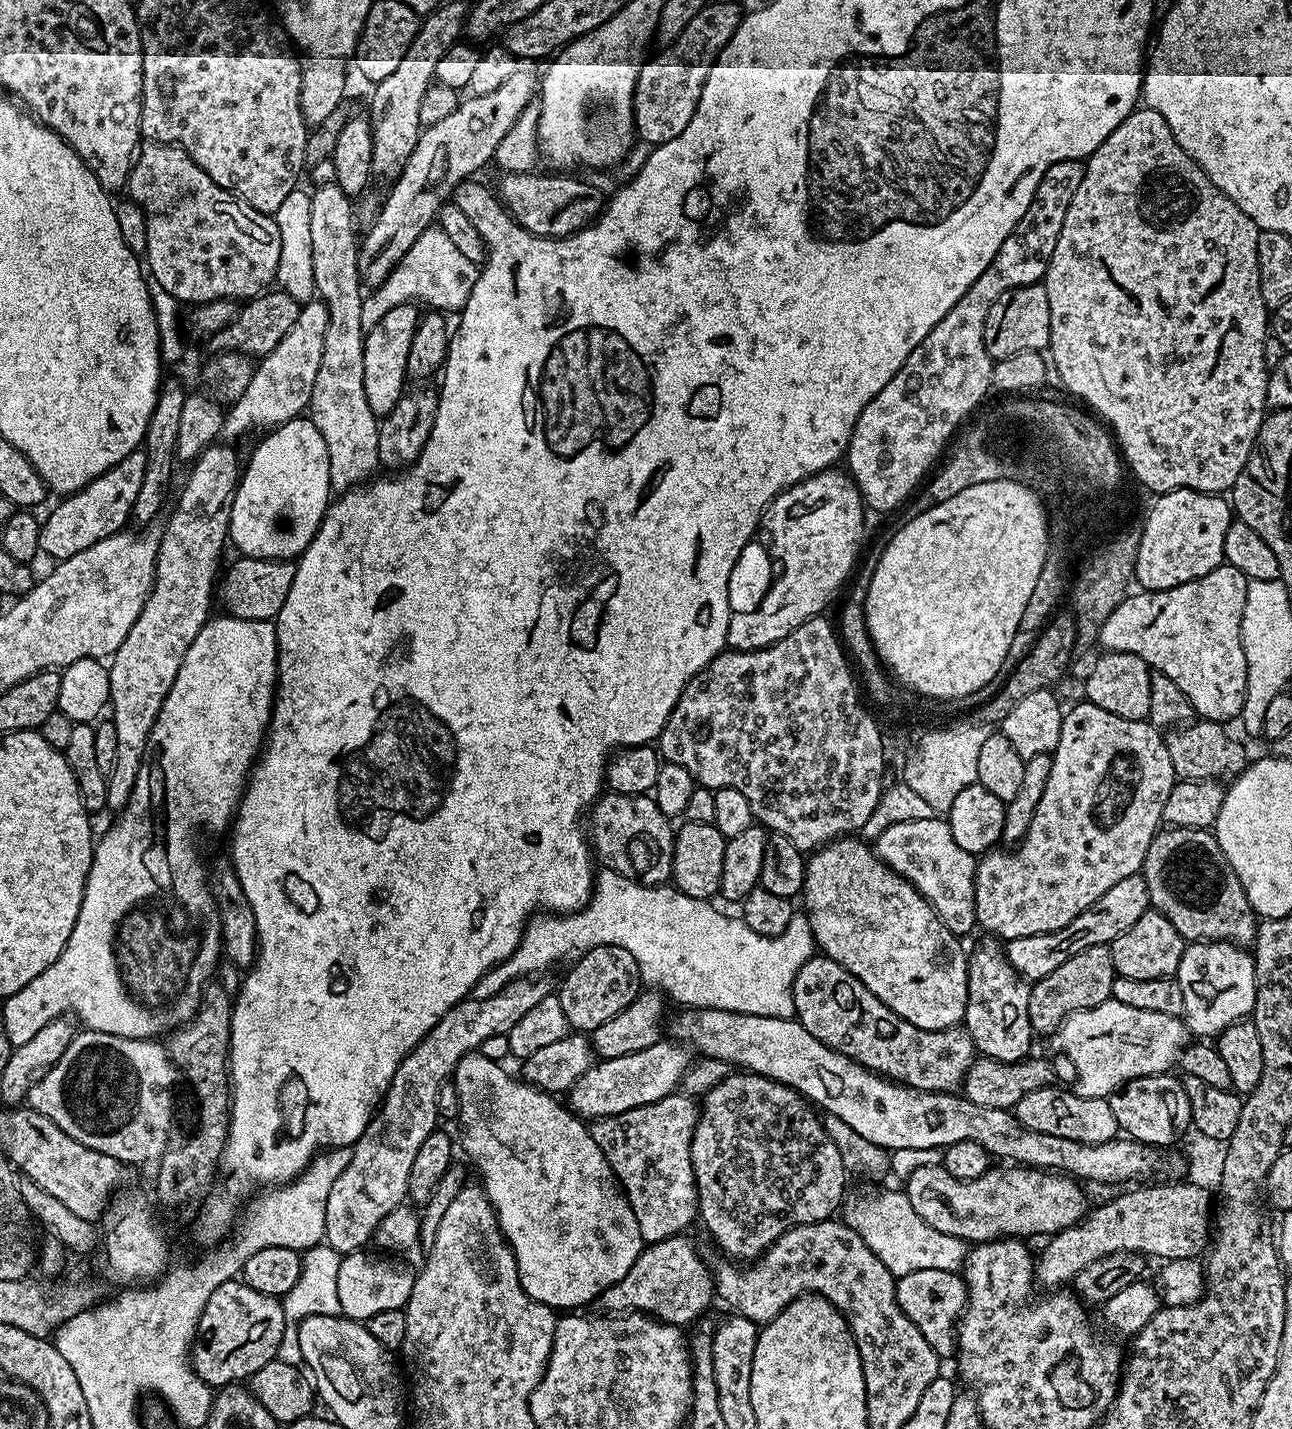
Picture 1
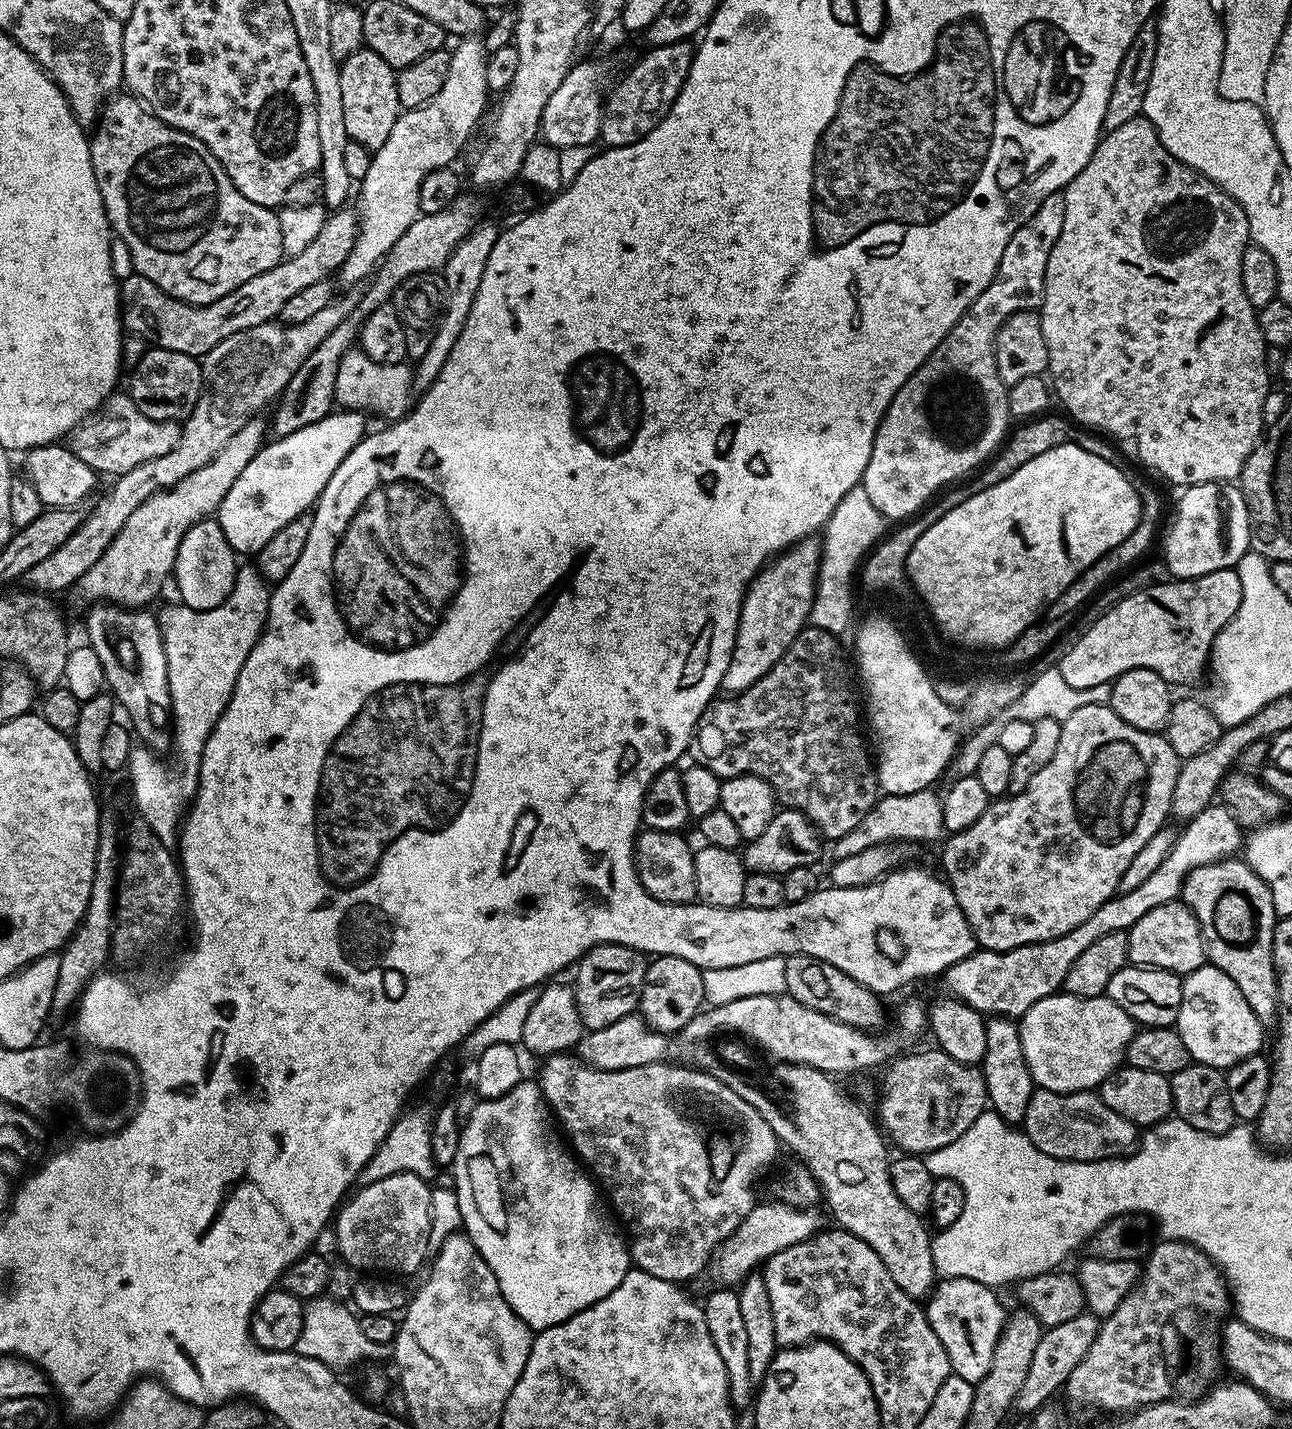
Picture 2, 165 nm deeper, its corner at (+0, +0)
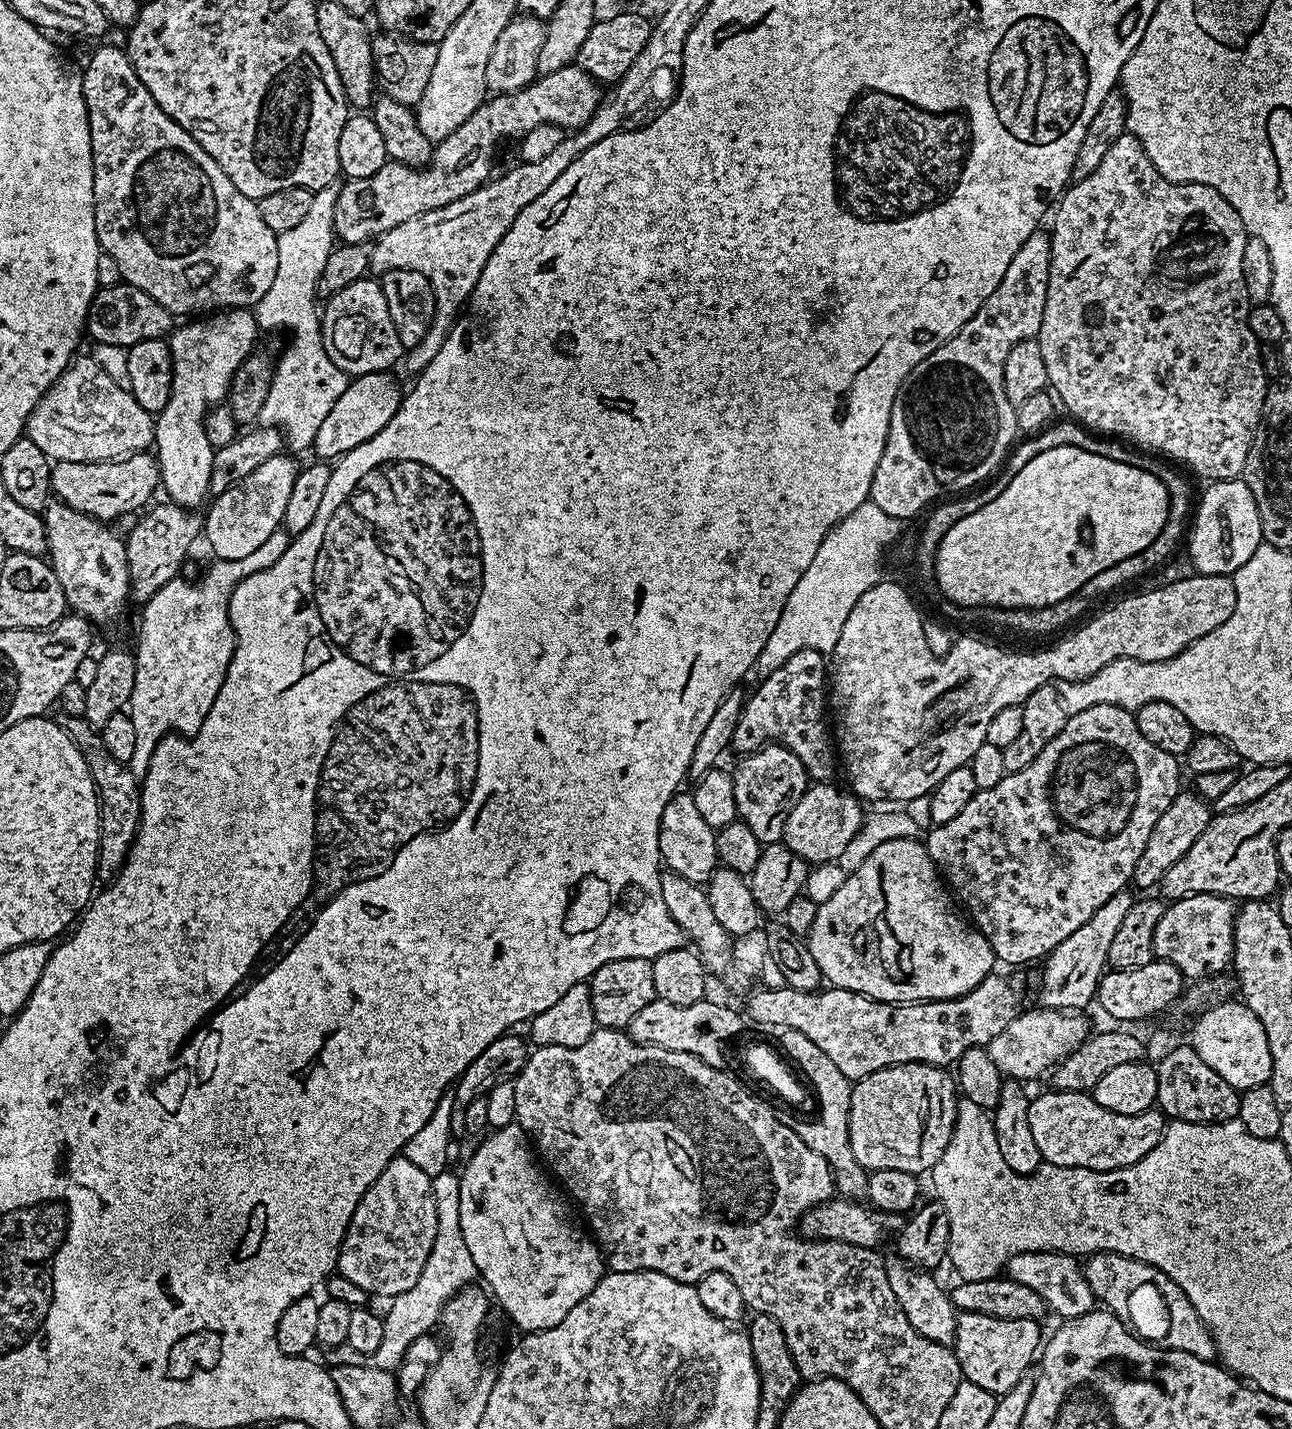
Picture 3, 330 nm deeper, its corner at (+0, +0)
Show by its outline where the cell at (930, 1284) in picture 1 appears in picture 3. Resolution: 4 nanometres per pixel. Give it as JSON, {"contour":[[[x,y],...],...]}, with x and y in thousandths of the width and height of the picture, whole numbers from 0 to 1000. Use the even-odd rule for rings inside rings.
{"contour":[[[743,918],[740,922],[738,945],[743,954],[744,964],[754,967],[754,970],[760,970],[760,973],[766,973],[772,978],[776,977],[778,974],[781,974],[794,962],[798,958],[796,957],[798,955],[800,957],[800,952],[807,943],[805,928],[801,924],[776,924],[776,922],[766,922],[766,920]]]}

